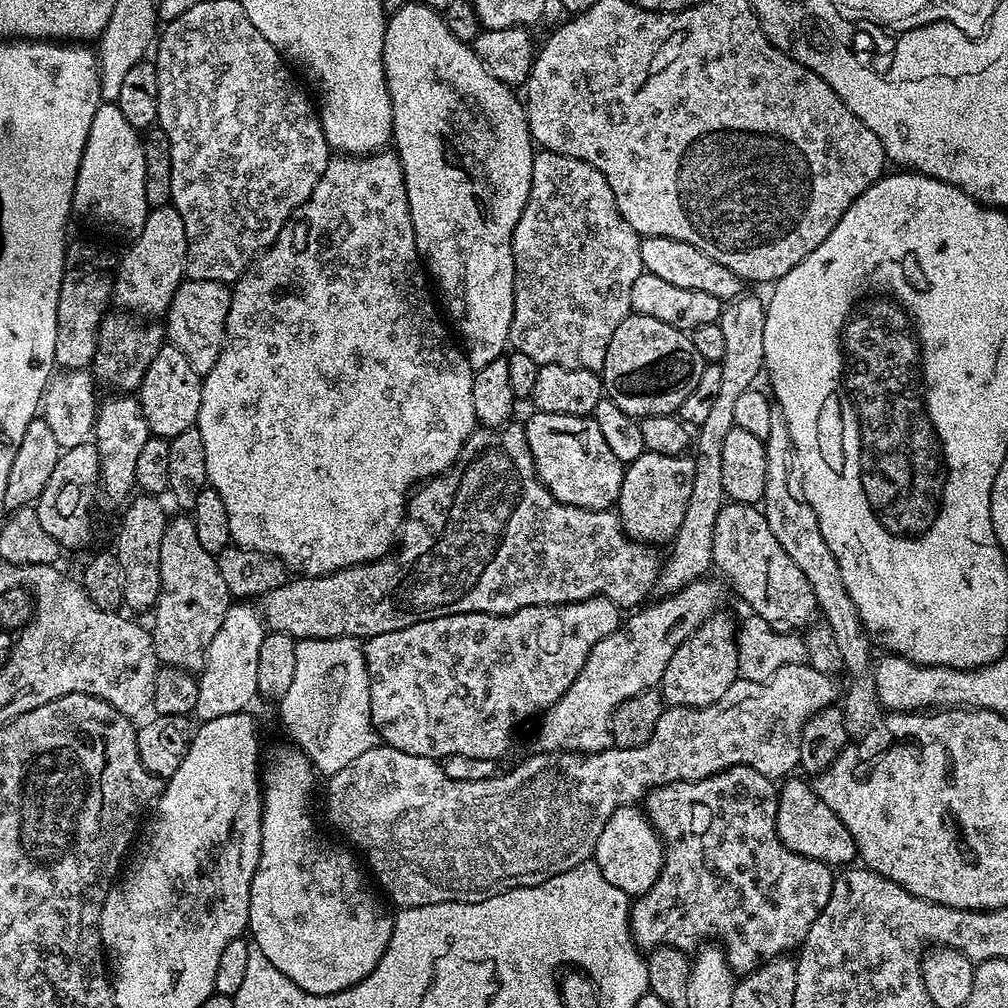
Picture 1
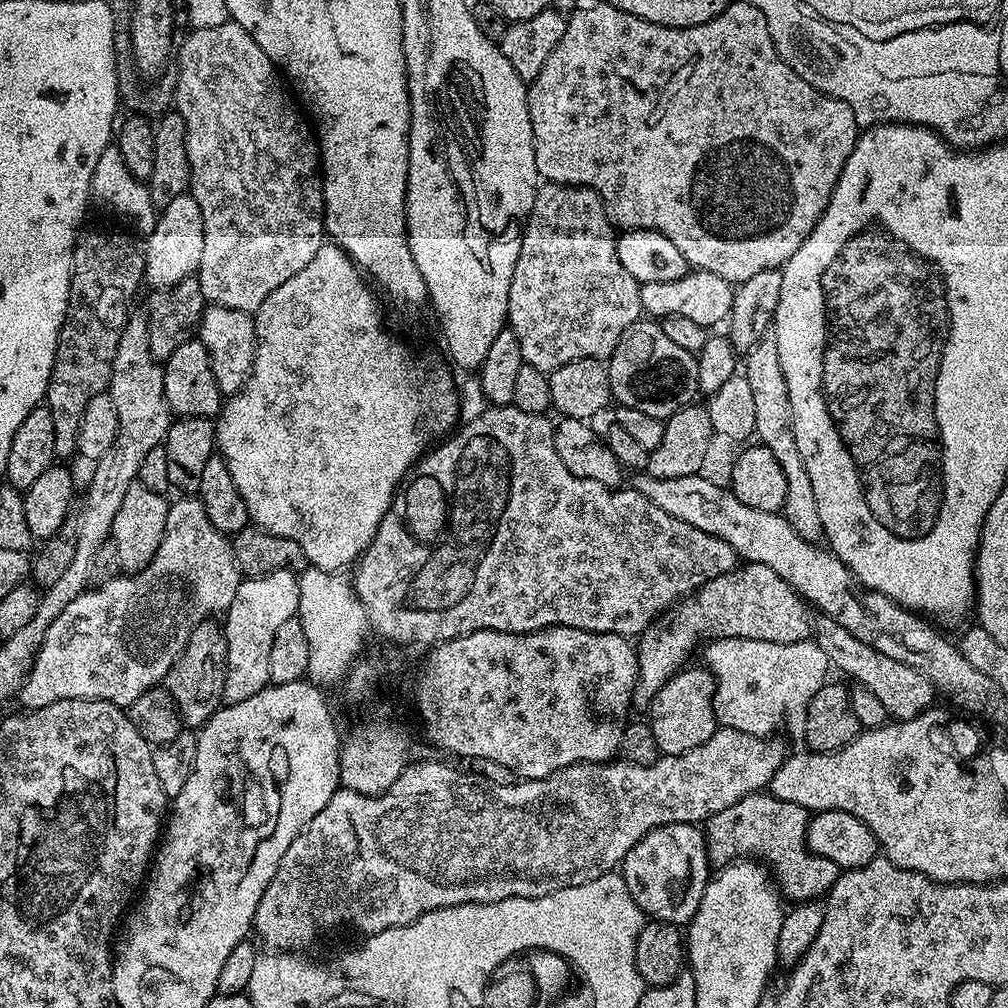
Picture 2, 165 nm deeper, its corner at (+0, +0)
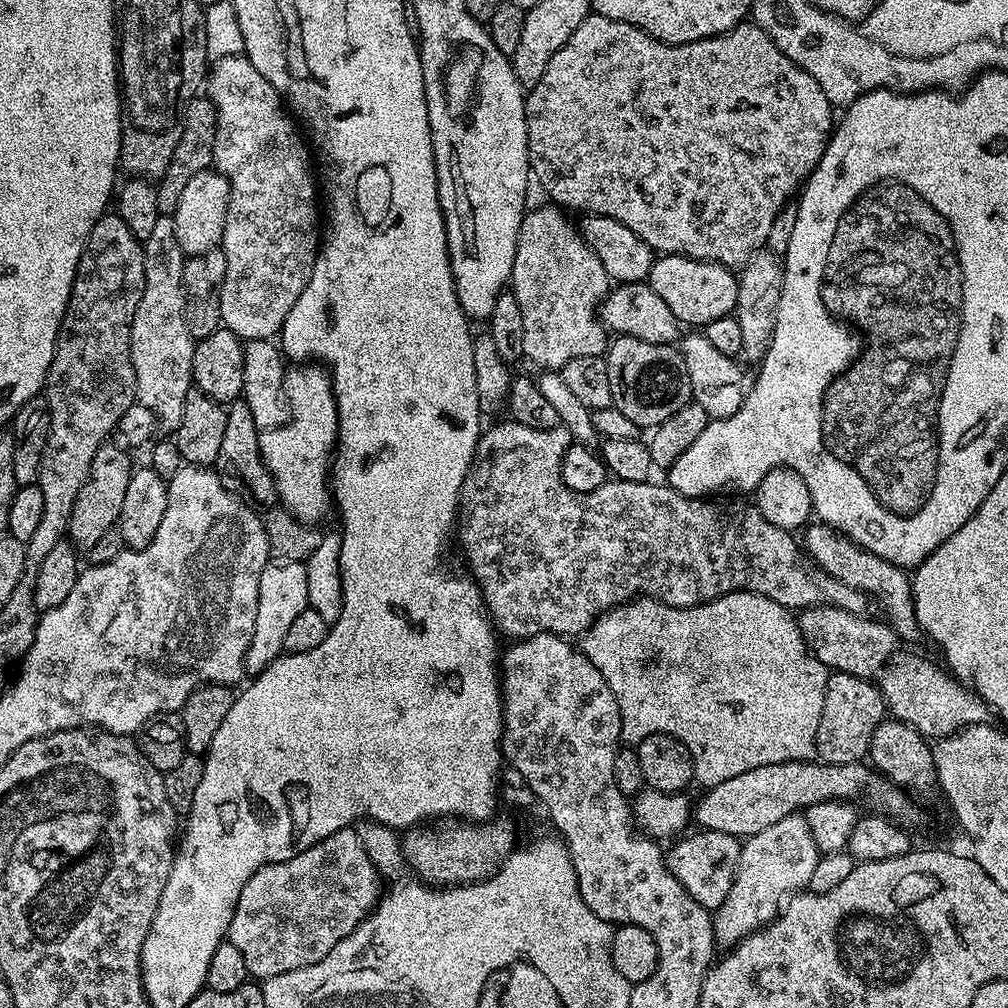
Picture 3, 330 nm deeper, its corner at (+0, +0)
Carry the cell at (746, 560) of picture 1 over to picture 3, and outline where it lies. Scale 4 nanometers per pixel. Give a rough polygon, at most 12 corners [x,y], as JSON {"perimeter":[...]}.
{"perimeter":[[900,654],[878,677],[887,711],[925,738],[990,716],[981,696]]}

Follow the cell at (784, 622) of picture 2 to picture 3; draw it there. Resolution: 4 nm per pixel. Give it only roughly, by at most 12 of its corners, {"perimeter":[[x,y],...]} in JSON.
{"perimeter":[[832,604],[799,613],[812,654],[872,680],[897,655],[883,619]]}

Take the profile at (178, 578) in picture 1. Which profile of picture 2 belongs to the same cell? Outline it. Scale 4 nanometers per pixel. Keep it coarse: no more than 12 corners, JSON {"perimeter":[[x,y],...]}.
{"perimeter":[[193,630],[168,672],[180,719],[199,730],[222,706],[226,638]]}

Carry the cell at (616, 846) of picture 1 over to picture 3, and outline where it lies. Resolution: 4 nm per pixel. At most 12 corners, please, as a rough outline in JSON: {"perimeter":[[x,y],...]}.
{"perimeter":[[696,830],[668,868],[704,908],[726,902],[741,841]]}

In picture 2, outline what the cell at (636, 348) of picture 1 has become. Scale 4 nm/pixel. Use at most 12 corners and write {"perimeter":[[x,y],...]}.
{"perimeter":[[635,320],[606,367],[613,401],[673,416],[700,392],[695,355]]}

